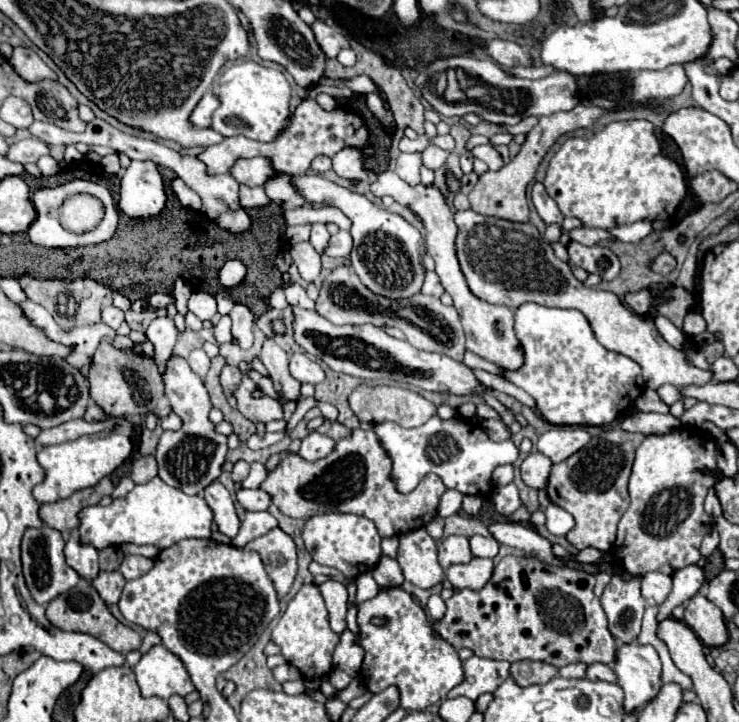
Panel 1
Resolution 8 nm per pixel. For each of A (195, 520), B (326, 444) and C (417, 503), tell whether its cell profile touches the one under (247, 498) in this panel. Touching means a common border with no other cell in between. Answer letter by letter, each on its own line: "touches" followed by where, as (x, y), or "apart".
A: apart
B: apart
C: touches (267, 492)

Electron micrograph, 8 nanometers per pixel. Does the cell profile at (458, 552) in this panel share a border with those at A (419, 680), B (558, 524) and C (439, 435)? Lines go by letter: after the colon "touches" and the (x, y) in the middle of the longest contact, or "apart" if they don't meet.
A: apart
B: apart
C: apart

